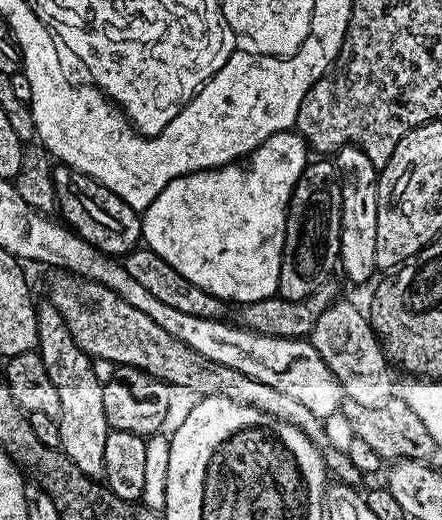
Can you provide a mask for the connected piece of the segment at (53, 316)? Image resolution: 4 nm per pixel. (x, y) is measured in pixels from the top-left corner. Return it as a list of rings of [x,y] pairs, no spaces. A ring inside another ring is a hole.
[[[48,302],[42,303],[37,309],[37,347],[36,351],[41,353],[43,366],[47,366],[47,375],[51,377],[51,383],[55,385],[56,392],[59,393],[59,410],[61,415],[57,421],[59,434],[61,435],[61,451],[83,470],[83,474],[94,478],[101,478],[105,475],[103,460],[103,450],[107,447],[107,434],[111,431],[107,422],[107,413],[103,410],[103,380],[97,377],[94,361],[86,352],[82,350],[71,338],[59,310]]]

